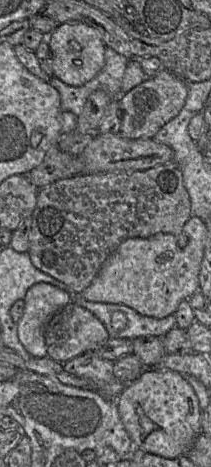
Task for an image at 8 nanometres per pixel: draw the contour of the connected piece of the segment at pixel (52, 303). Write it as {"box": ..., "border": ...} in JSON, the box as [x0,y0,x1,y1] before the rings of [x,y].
{"box":[17,282,72,357],"border":[[[39,282],[28,289],[24,301],[24,313],[17,322],[19,340],[32,357],[46,357],[46,326],[59,310],[72,301],[71,295],[54,285]]]}

